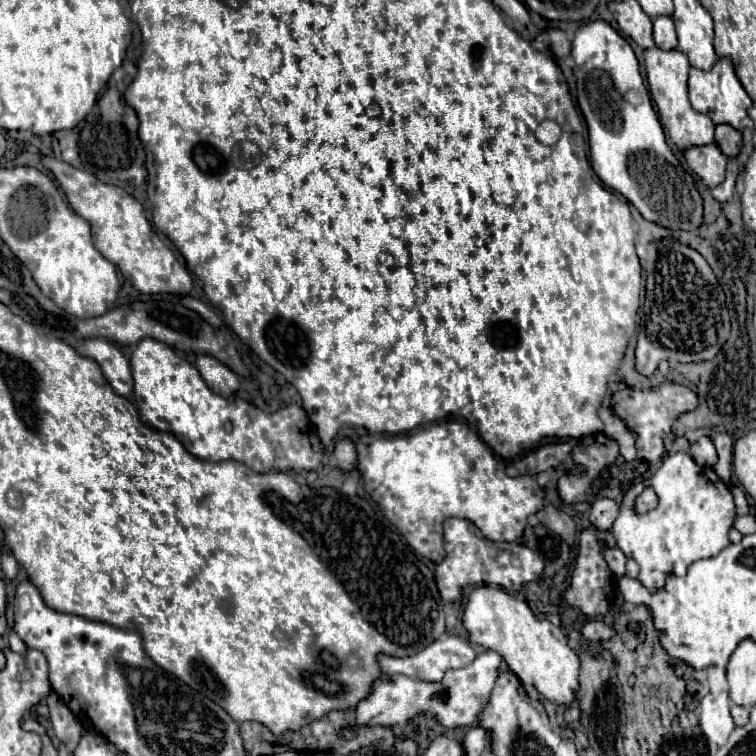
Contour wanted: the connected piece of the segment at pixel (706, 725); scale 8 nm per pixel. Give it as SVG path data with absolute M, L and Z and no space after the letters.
M707 694L699 704L699 726L705 738L717 746L725 746L735 722L729 714L729 694Z

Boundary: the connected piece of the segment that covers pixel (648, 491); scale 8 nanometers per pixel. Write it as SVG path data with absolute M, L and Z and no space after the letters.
M645 488L635 500L635 512L645 514L645 512L653 510L657 504L659 504L659 496L653 492L653 488Z

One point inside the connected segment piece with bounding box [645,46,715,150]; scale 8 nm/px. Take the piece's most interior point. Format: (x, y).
(667, 70)

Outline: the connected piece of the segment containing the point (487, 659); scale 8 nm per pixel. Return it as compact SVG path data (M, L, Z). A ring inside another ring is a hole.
M487 650L481 656L477 656L469 666L459 670L449 670L441 682L423 682L409 676L395 676L389 682L377 680L373 684L373 692L357 706L355 726L341 728L341 738L353 740L353 736L357 736L359 728L363 726L403 726L415 716L425 712L435 714L435 718L447 728L461 728L461 726L469 728L477 722L481 708L485 708L485 704L489 702L495 680L501 674L499 672L501 662L503 658L497 652Z

